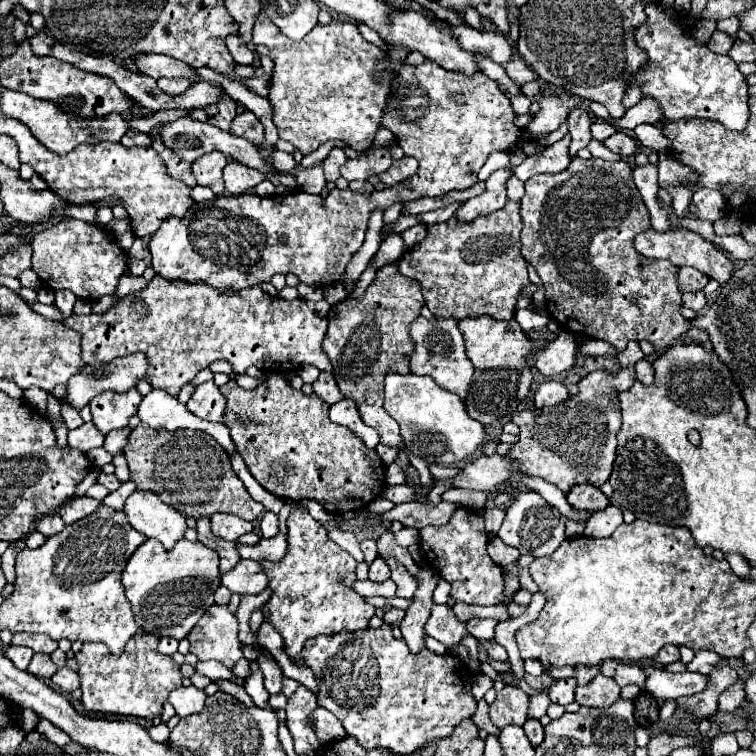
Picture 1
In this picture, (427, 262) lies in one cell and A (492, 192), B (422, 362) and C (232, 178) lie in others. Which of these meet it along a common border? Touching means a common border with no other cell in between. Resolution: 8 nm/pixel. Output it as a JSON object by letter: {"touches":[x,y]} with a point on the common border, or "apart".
{"A":{"touches":[480,215]},"B":{"touches":[447,318]},"C":"apart"}

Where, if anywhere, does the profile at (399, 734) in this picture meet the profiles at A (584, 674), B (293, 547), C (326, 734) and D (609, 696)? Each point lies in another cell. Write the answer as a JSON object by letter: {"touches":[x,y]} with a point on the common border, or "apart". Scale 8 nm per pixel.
{"A":"apart","B":{"touches":[326,634]},"C":{"touches":[334,716]},"D":"apart"}

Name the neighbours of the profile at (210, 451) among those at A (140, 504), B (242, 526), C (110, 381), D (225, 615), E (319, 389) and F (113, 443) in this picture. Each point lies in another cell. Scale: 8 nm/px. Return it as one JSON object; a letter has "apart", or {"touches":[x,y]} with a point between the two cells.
{"A":{"touches":[162,500]},"B":{"touches":[231,514]},"C":"apart","D":"apart","E":"apart","F":{"touches":[126,441]}}

